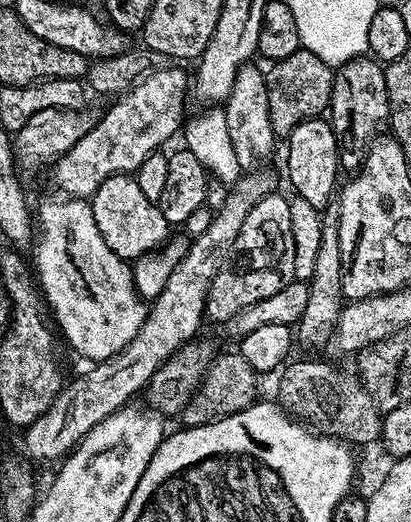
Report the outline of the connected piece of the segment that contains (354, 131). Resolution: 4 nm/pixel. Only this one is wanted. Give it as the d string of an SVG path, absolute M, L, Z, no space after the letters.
M361 57L339 64L334 72L330 122L336 134L341 168L355 173L364 164L364 152L368 146L381 134L380 126L383 123L385 126L390 119L384 67L371 57Z

